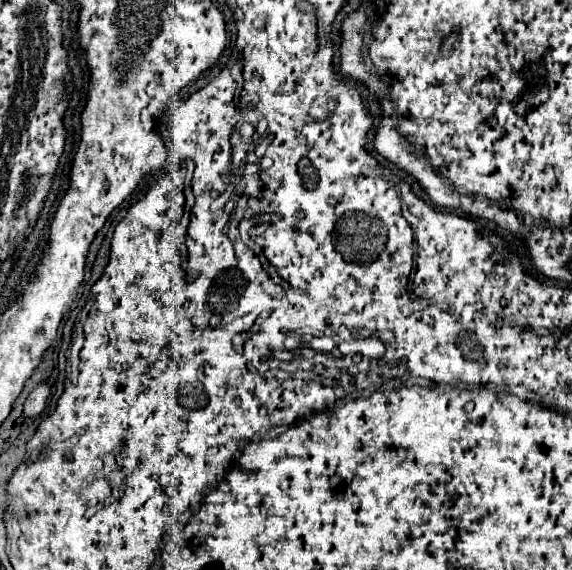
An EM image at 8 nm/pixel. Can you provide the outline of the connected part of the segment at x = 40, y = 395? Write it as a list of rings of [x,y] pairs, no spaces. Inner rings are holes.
[[[38,386],[38,388],[34,388],[34,390],[30,392],[30,396],[26,398],[26,402],[24,402],[24,410],[22,410],[24,418],[36,418],[36,416],[44,410],[48,394],[50,394],[48,386]]]

